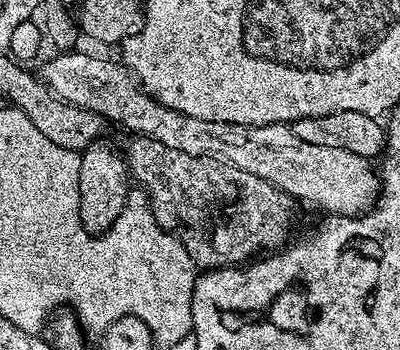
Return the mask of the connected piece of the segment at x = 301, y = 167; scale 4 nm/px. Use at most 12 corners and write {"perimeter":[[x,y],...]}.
{"perimeter":[[118,60],[41,67],[56,97],[136,137],[218,157],[296,202],[358,217],[370,160],[290,124],[217,123],[153,99]]}

